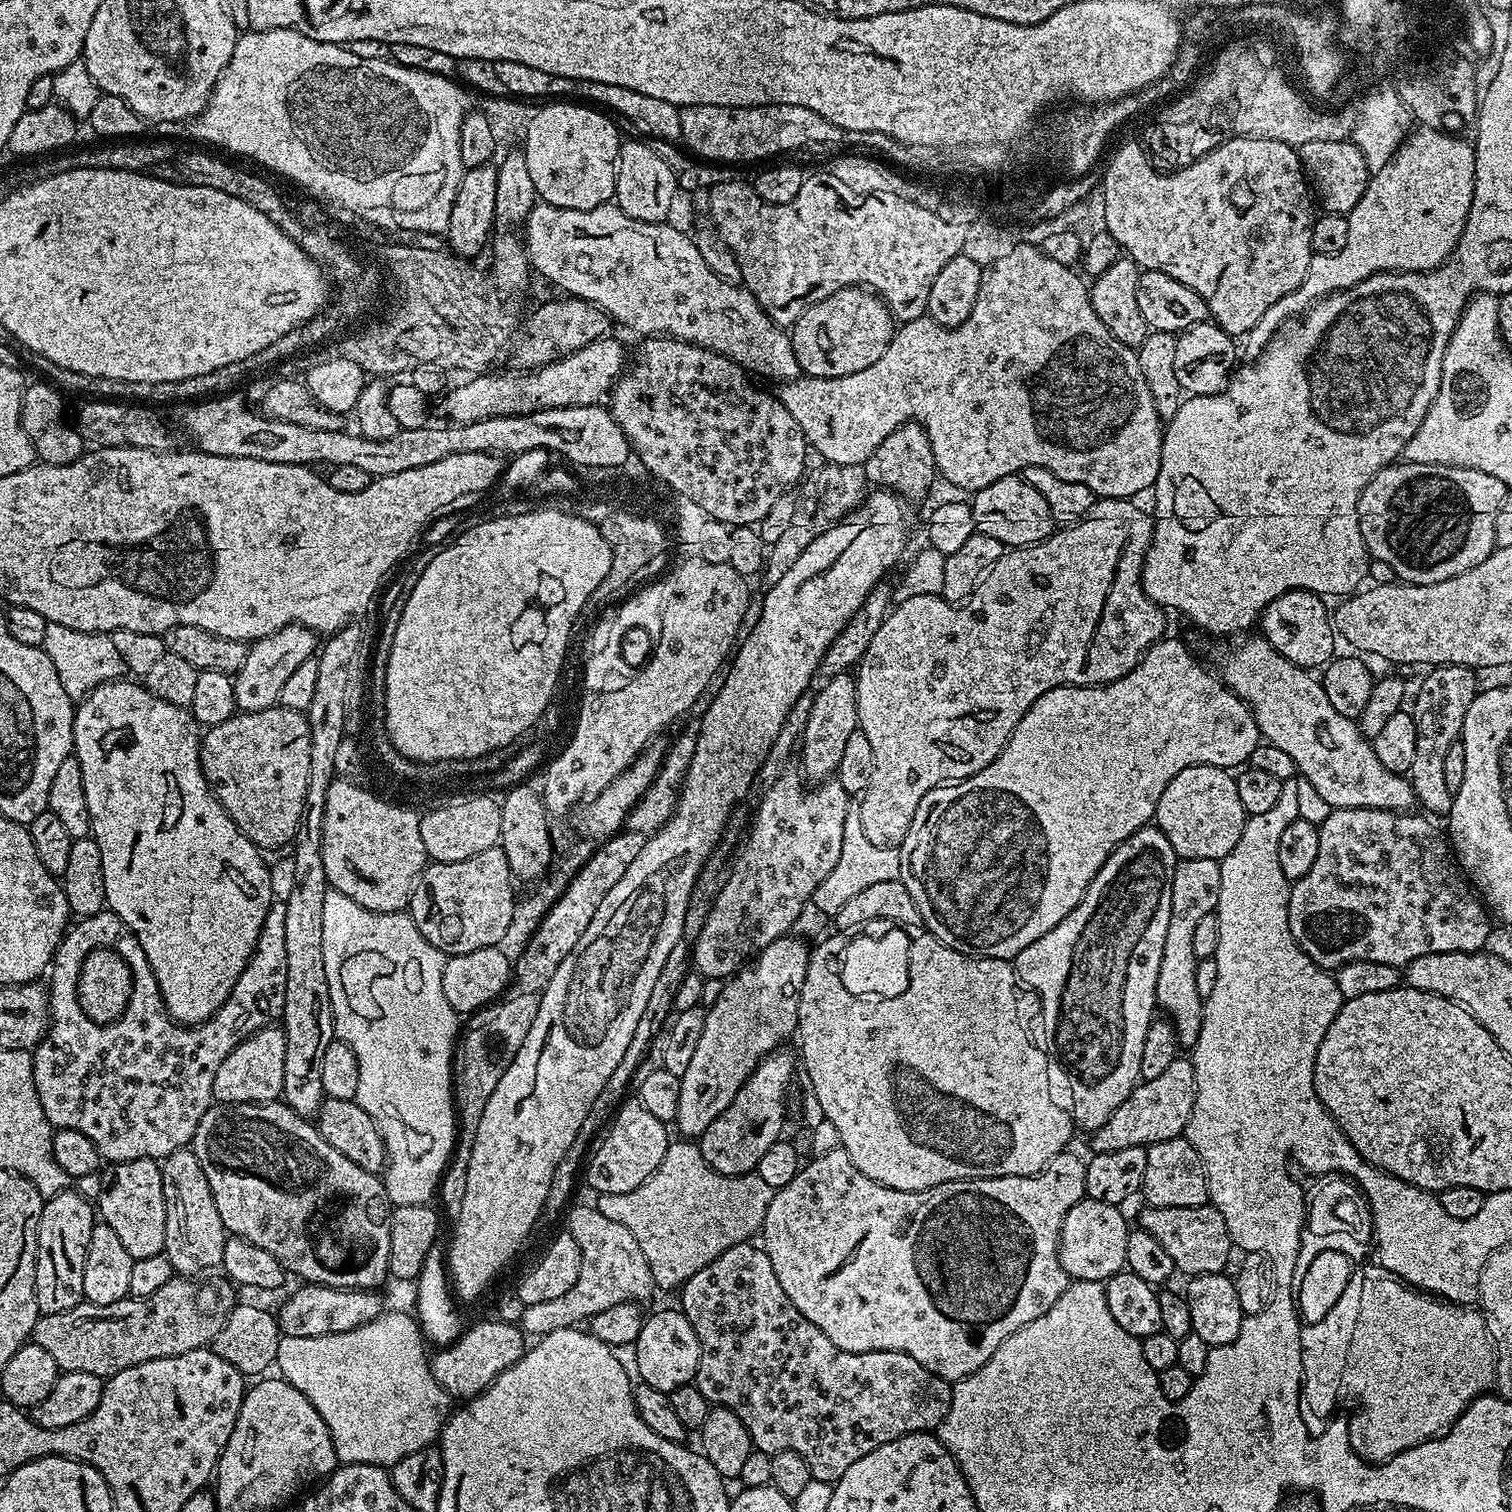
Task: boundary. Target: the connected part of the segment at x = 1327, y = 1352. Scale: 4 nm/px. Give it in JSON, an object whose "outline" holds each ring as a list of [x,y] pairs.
{"outline":[[[1354,1274],[1330,1312],[1316,1323],[1303,1325],[1300,1332],[1302,1376],[1310,1376],[1310,1364],[1332,1360],[1341,1393],[1348,1396],[1352,1392],[1360,1403],[1356,1417],[1350,1420],[1348,1443],[1370,1464],[1382,1464],[1398,1453],[1443,1436],[1473,1400],[1493,1387],[1496,1378],[1498,1360],[1494,1352],[1492,1356],[1483,1311],[1450,1304],[1396,1280]]]}

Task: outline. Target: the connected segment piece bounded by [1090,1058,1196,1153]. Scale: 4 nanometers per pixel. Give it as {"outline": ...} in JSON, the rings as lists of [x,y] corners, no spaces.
{"outline":[[[1178,1058],[1159,1078],[1137,1083],[1131,1094],[1110,1114],[1101,1128],[1091,1133],[1093,1153],[1126,1150],[1126,1146],[1147,1146],[1183,1136],[1190,1114],[1194,1110],[1196,1075],[1191,1059]]]}

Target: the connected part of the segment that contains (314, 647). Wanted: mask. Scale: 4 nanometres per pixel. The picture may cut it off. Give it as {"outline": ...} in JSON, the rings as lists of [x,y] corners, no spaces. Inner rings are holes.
{"outline":[[[287,624],[274,634],[264,636],[249,647],[246,662],[235,673],[236,707],[242,712],[257,712],[273,707],[282,694],[282,685],[302,662],[313,659],[318,652],[317,633],[305,624]]]}

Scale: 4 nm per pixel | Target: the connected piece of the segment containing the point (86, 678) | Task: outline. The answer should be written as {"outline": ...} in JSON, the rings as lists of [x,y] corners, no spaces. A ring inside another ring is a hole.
{"outline":[[[49,624],[43,649],[50,662],[54,662],[54,670],[58,670],[58,678],[73,702],[83,700],[98,686],[121,679],[126,672],[124,660],[111,635],[102,632],[83,632],[70,630],[70,626]]]}

